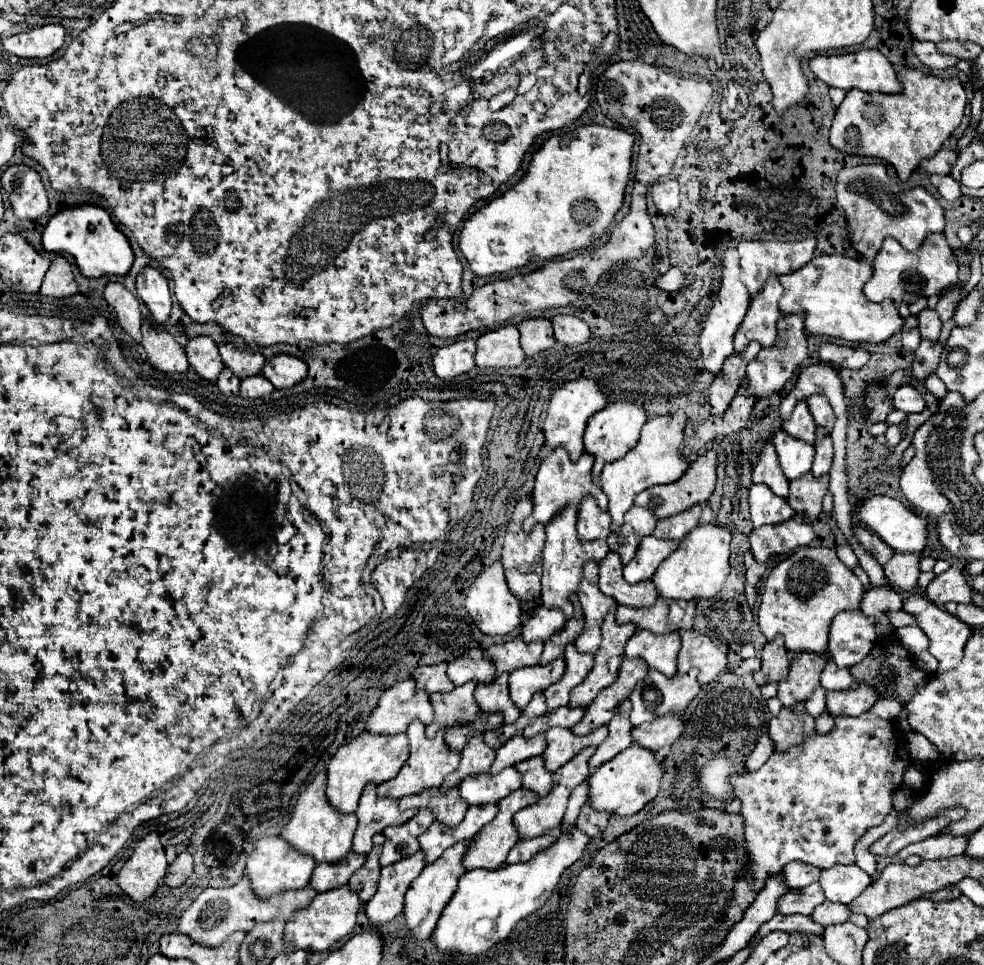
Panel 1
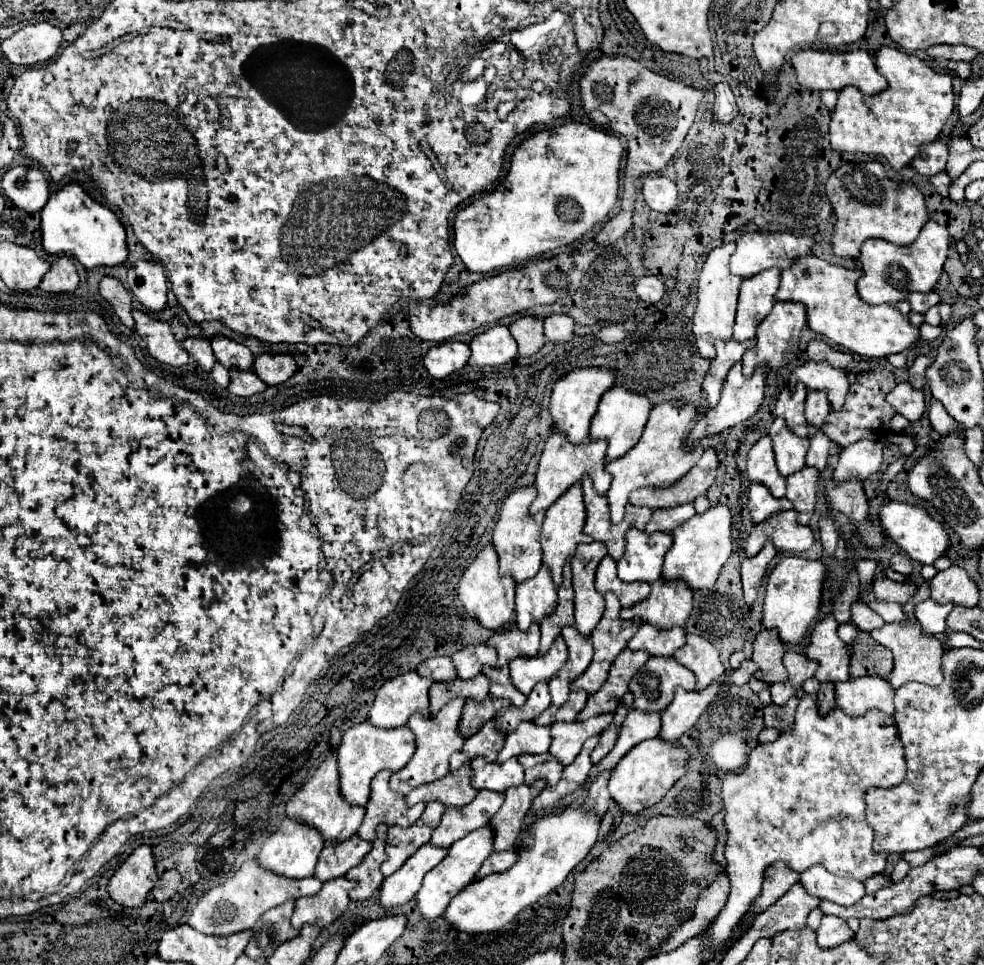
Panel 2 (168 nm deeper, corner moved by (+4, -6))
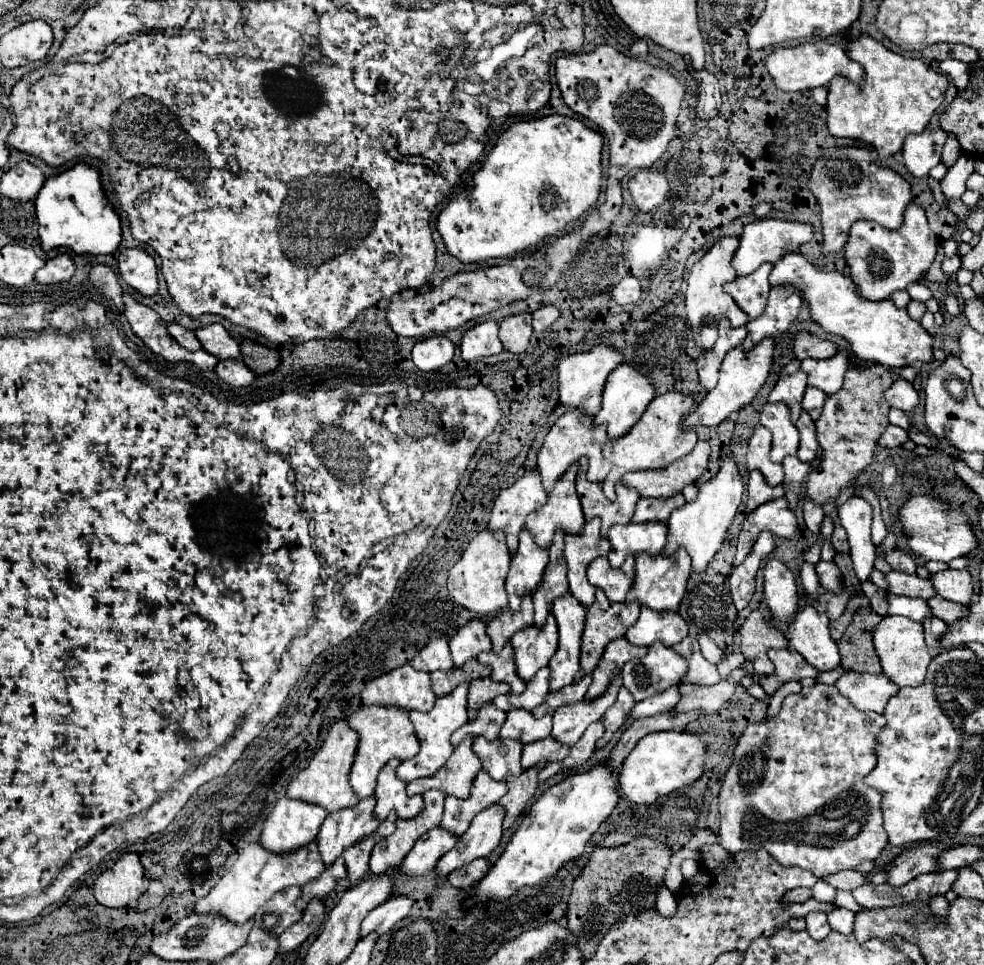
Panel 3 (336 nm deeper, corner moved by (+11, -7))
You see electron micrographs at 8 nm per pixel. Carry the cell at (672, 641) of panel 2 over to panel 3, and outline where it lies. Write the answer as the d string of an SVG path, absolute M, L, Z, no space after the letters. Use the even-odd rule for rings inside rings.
M641 607L641 615L633 627L629 627L625 639L631 645L651 647L655 641L661 641L665 647L673 647L687 635L687 623L677 615L657 615Z

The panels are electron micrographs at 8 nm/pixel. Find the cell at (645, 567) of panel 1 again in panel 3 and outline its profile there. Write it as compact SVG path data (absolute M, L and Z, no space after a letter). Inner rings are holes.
M629 523L629 525L613 525L609 529L609 563L613 567L621 567L623 561L633 555L639 557L643 553L657 557L667 543L667 527L665 523Z

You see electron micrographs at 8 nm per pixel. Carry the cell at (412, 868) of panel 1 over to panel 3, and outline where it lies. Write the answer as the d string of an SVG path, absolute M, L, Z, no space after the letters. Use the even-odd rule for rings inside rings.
M435 827L433 831L427 831L417 839L409 855L401 861L397 867L397 873L403 877L419 877L435 867L439 857L443 857L447 851L451 851L457 843L455 835L447 835L447 831L441 831L441 827Z

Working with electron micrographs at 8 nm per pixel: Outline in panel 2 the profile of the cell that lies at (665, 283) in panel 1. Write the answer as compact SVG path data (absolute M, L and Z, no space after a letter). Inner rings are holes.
M646 274L646 276L642 276L642 278L636 282L634 292L636 292L638 300L648 302L648 304L656 304L656 302L660 302L662 296L664 296L664 284L662 284L662 280L660 280L658 276Z

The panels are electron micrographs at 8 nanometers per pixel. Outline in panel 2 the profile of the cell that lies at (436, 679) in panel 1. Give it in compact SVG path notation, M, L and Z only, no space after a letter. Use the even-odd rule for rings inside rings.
M436 656L424 660L416 672L424 678L432 678L436 682L450 682L456 678L456 666L452 666L452 658L448 656Z

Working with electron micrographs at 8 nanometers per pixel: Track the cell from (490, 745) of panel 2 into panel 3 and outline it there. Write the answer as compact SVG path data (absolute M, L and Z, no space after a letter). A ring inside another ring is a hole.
M489 703L489 705L481 707L481 711L473 723L465 723L457 733L453 733L451 745L457 747L465 737L479 737L479 735L483 735L487 741L495 741L495 739L499 739L505 719L507 719L507 715Z

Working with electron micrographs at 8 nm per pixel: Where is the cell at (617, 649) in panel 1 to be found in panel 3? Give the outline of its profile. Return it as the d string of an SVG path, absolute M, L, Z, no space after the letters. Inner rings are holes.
M597 589L595 603L587 609L587 621L581 645L581 675L591 675L613 639L621 639L625 631L637 621L637 603L613 603Z

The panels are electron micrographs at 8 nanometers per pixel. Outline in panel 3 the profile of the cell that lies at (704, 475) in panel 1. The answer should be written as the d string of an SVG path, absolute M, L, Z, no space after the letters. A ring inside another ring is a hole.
M699 441L697 447L677 459L673 467L665 467L665 471L635 471L625 475L623 485L635 489L641 497L655 497L655 499L669 499L683 491L685 485L695 483L703 471L707 469L709 461L709 443Z

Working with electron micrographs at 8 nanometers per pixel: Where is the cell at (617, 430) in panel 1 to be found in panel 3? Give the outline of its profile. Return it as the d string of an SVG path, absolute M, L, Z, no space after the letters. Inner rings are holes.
M623 363L609 375L605 389L603 389L601 411L593 417L593 423L595 425L605 423L609 439L621 439L621 435L627 435L631 431L631 427L637 425L637 421L641 419L643 411L647 409L647 405L651 403L653 397L655 397L653 385L635 367L629 367Z

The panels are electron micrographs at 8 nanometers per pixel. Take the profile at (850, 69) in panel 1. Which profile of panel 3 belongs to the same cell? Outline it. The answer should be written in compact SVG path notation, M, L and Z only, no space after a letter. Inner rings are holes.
M809 41L809 43L801 43L797 47L781 47L775 49L767 59L767 71L771 73L775 85L783 91L805 91L805 89L813 89L813 87L827 87L831 83L833 77L841 75L851 79L853 83L865 79L865 71L859 63L855 63L853 59L849 59L847 51L839 45L829 45L827 41Z

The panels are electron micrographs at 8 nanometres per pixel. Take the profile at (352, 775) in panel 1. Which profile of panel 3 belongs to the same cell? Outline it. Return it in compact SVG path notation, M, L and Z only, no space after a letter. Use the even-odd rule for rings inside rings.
M361 707L349 717L349 727L359 735L359 747L355 751L355 761L351 767L349 783L351 783L357 799L363 801L373 795L379 769L389 759L407 761L407 759L415 757L419 751L419 743L417 743L413 725L409 723L409 713L397 711L393 707Z

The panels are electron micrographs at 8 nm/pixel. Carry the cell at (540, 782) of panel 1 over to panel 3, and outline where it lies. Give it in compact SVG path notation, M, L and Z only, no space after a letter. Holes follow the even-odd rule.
M551 737L541 741L541 743L529 743L529 747L523 747L521 755L521 767L531 769L539 763L553 763L553 761L563 761L569 755L569 747L559 747L557 741Z

